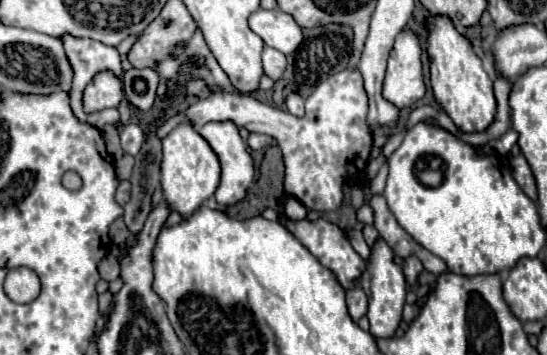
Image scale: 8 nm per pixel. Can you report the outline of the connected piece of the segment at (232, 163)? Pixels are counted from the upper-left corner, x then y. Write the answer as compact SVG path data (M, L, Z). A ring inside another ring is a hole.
M226 121L226 123L206 123L204 129L200 129L200 135L210 143L210 147L214 149L214 153L218 155L218 159L222 163L220 185L214 193L218 205L220 207L230 207L230 205L240 203L246 197L246 193L250 189L250 181L254 181L256 171L254 171L254 161L248 153L248 147L246 147L246 143L242 141L242 137L238 133L238 127L230 121Z

